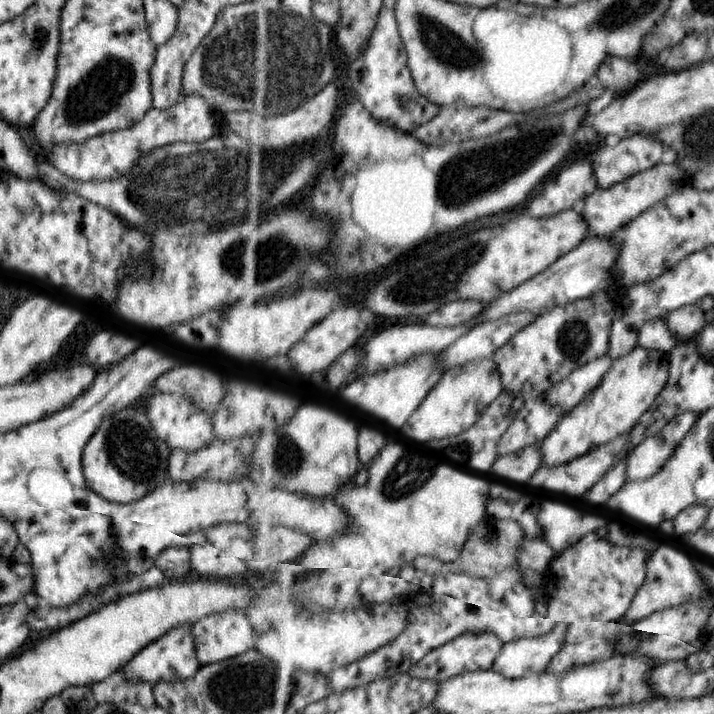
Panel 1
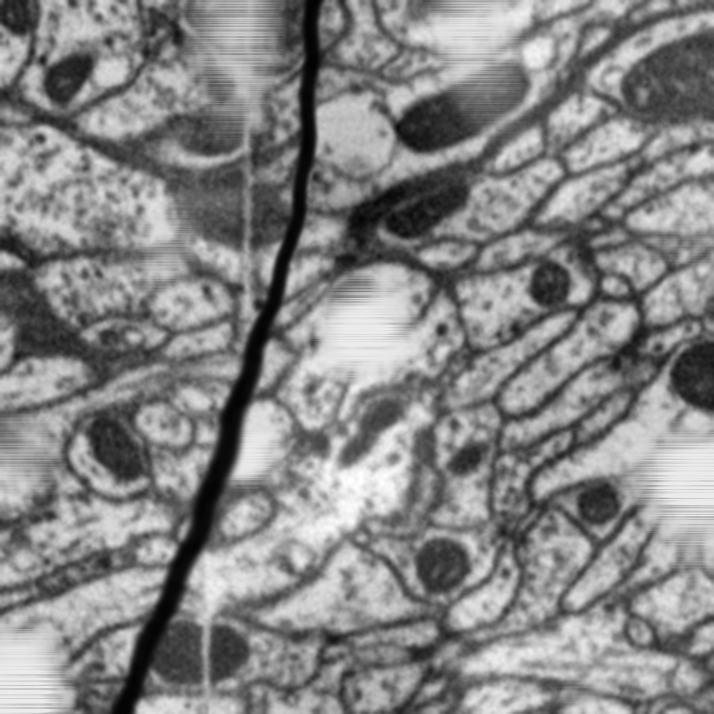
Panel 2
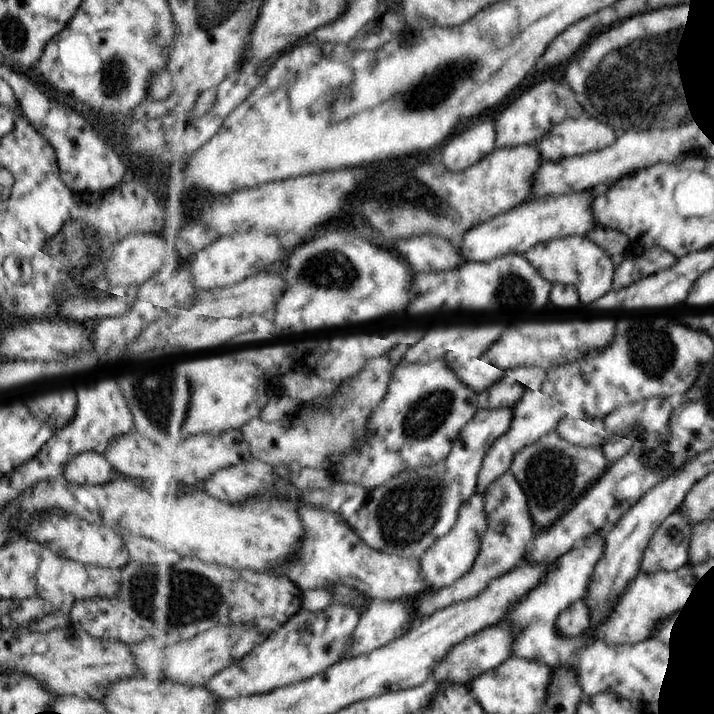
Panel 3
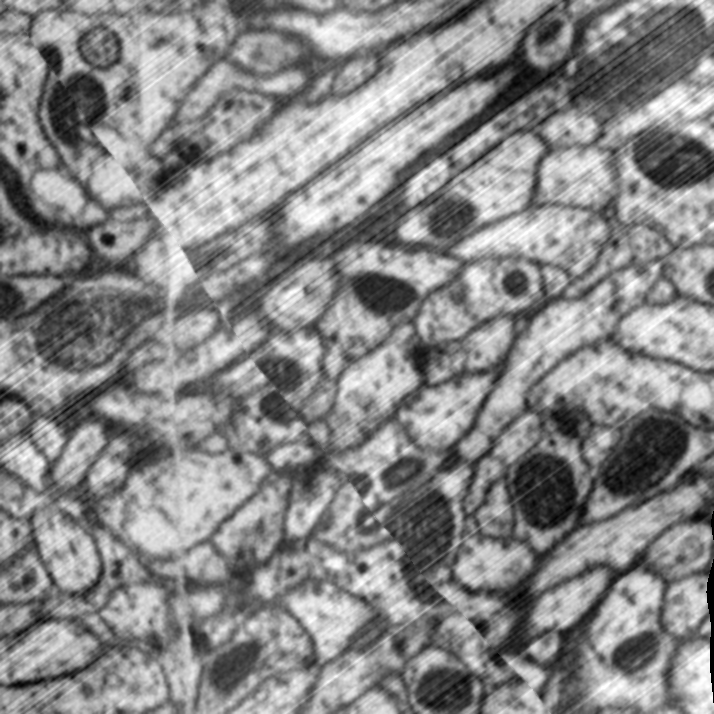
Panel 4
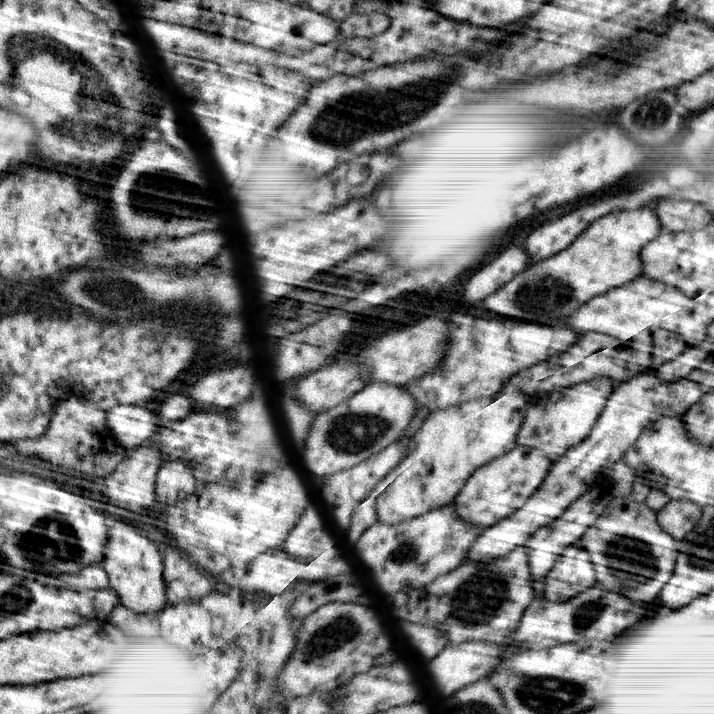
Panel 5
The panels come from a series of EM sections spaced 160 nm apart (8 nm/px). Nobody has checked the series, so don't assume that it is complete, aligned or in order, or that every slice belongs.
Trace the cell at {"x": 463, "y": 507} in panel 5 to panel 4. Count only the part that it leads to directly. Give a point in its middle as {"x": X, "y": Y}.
{"x": 442, "y": 414}

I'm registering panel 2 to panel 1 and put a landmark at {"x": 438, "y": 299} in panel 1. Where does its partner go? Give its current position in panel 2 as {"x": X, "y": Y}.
{"x": 404, "y": 235}

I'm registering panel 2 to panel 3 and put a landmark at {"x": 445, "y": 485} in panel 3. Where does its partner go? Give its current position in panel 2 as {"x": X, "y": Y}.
{"x": 493, "y": 530}

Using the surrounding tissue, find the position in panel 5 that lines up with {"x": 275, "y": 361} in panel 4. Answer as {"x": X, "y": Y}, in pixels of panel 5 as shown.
{"x": 327, "y": 422}

